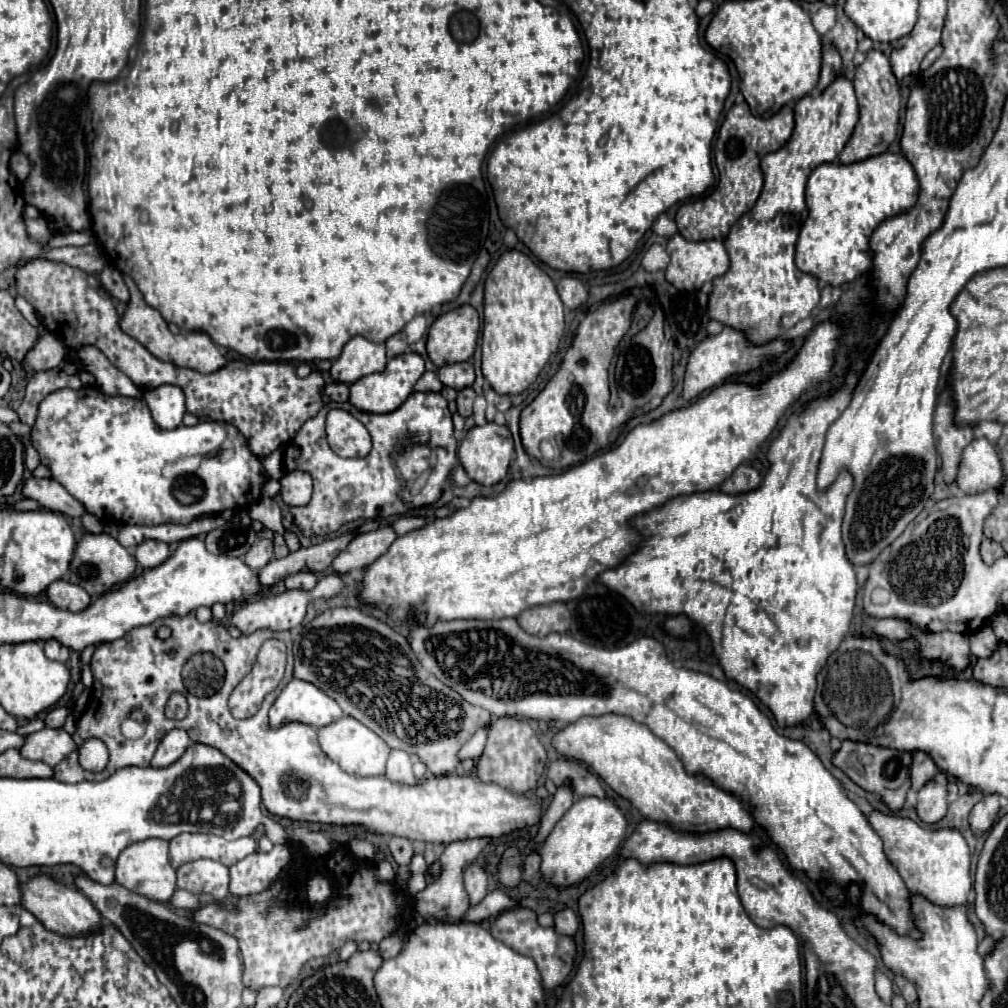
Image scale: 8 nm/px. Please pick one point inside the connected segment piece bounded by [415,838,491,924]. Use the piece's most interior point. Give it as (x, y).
(445, 900)

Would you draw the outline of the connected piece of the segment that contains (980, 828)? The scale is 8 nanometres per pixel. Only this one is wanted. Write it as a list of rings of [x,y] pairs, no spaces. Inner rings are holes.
[[[997,794],[983,796],[983,800],[977,802],[977,806],[973,806],[969,814],[969,826],[973,834],[985,834],[995,824],[997,812],[999,812],[999,796]]]

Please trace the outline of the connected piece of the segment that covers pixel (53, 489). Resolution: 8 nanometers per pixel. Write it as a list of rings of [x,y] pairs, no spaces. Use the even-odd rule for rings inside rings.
[[[29,478],[23,486],[23,496],[37,500],[47,510],[65,514],[69,518],[81,518],[87,510],[53,478]]]

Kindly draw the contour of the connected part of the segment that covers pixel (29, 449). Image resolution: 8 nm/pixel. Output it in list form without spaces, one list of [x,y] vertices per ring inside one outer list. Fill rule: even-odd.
[[[25,438],[23,442],[25,442],[25,466],[27,466],[29,472],[33,472],[39,466],[39,454],[33,448],[33,444],[29,442],[29,438]]]

